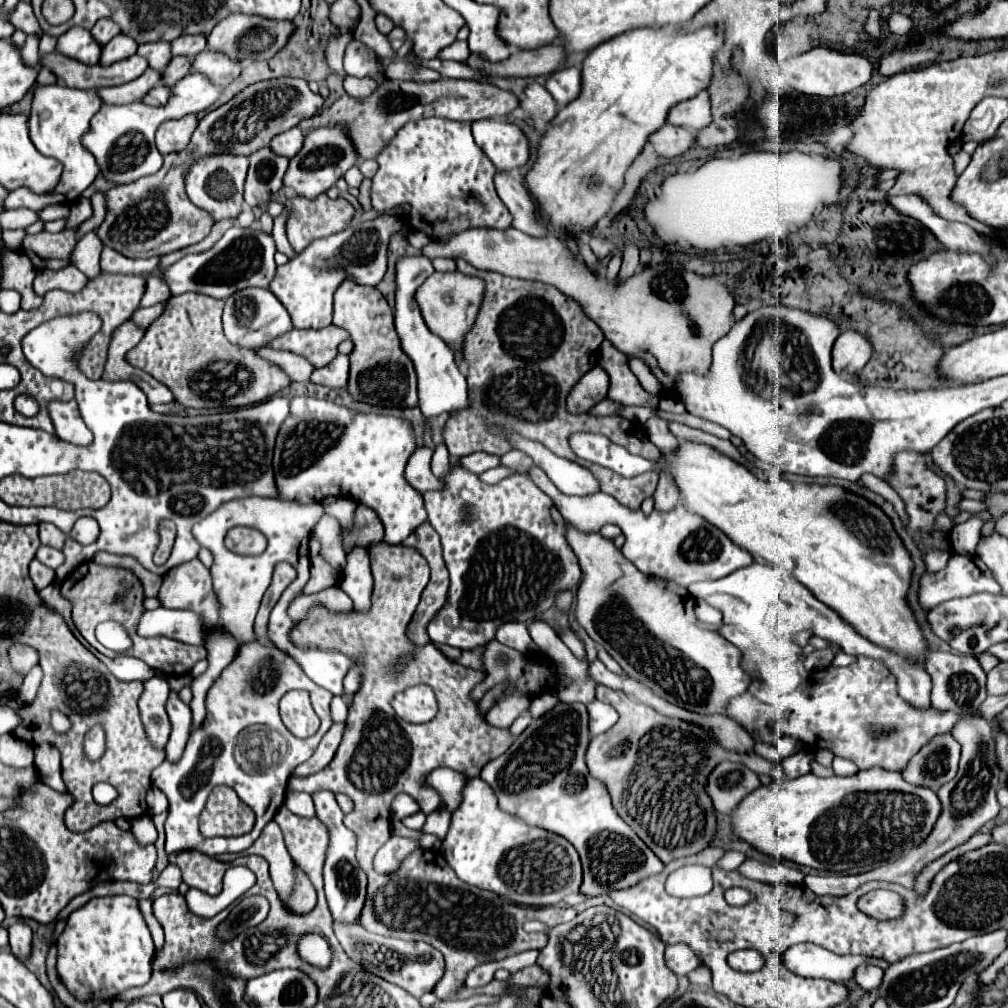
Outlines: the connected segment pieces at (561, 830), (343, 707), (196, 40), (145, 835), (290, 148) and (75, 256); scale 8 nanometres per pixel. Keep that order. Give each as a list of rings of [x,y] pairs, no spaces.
[[[558,703],[552,713],[534,719],[502,757],[482,769],[480,777],[492,787],[502,811],[520,817],[530,827],[566,837],[576,847],[586,867],[582,893],[594,897],[614,889],[628,889],[660,873],[664,863],[614,813],[606,787],[588,775],[584,761],[588,741],[586,707],[582,703]]]
[[[334,696],[331,704],[330,711],[333,723],[344,722],[348,716],[348,707],[342,696]]]
[[[186,35],[172,41],[172,55],[194,57],[206,49],[206,35]]]
[[[148,813],[132,819],[132,831],[134,831],[134,835],[138,837],[140,843],[154,843],[156,837],[158,837],[156,827],[152,823],[152,817]]]
[[[298,127],[286,131],[286,133],[280,133],[278,137],[274,137],[270,141],[270,149],[274,153],[278,153],[280,157],[288,157],[292,159],[300,149],[302,149],[302,141],[304,141],[304,135]]]
[[[90,231],[86,233],[86,237],[82,237],[82,241],[76,243],[74,251],[72,251],[72,263],[84,271],[84,275],[88,275],[90,279],[96,277],[100,273],[100,253],[102,253],[102,243],[98,241],[96,233]]]

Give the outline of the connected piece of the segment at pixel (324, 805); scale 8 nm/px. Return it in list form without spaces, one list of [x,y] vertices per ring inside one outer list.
[[[318,791],[312,795],[312,799],[316,807],[316,817],[328,827],[328,835],[330,835],[322,875],[324,875],[324,891],[326,891],[332,917],[342,923],[356,921],[364,907],[364,897],[366,897],[366,875],[356,861],[356,835],[344,827],[342,823],[344,813],[340,811],[332,791]]]

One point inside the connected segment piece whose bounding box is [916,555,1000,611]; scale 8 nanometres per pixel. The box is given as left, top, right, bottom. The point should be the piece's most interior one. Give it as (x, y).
(963, 576)

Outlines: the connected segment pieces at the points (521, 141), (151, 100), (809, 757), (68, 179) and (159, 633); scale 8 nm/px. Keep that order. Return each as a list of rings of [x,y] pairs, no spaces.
[[[480,119],[472,123],[472,135],[498,171],[510,171],[528,161],[528,139],[512,123]]]
[[[156,85],[154,89],[150,89],[150,93],[146,93],[146,97],[142,97],[142,103],[146,105],[164,105],[168,101],[170,89],[164,85]]]
[[[798,751],[794,753],[792,757],[788,757],[782,767],[786,769],[786,775],[796,779],[796,777],[802,777],[802,775],[808,775],[812,769],[810,769],[810,763],[814,761],[814,753],[812,751]]]
[[[54,83],[54,85],[46,85],[46,87],[36,87],[36,91],[34,91],[31,113],[28,117],[29,136],[34,147],[42,155],[54,157],[64,165],[62,179],[60,179],[58,187],[54,189],[54,193],[64,195],[68,201],[78,199],[78,195],[100,173],[94,157],[86,149],[82,149],[82,143],[80,143],[82,133],[86,133],[86,129],[90,127],[90,119],[96,115],[100,105],[102,103],[100,103],[96,91],[92,91],[92,89],[80,91],[80,89],[72,89],[72,87]]]
[[[158,607],[154,611],[142,613],[138,621],[140,637],[170,637],[188,645],[204,643],[204,623],[196,613],[190,611],[170,611]]]

